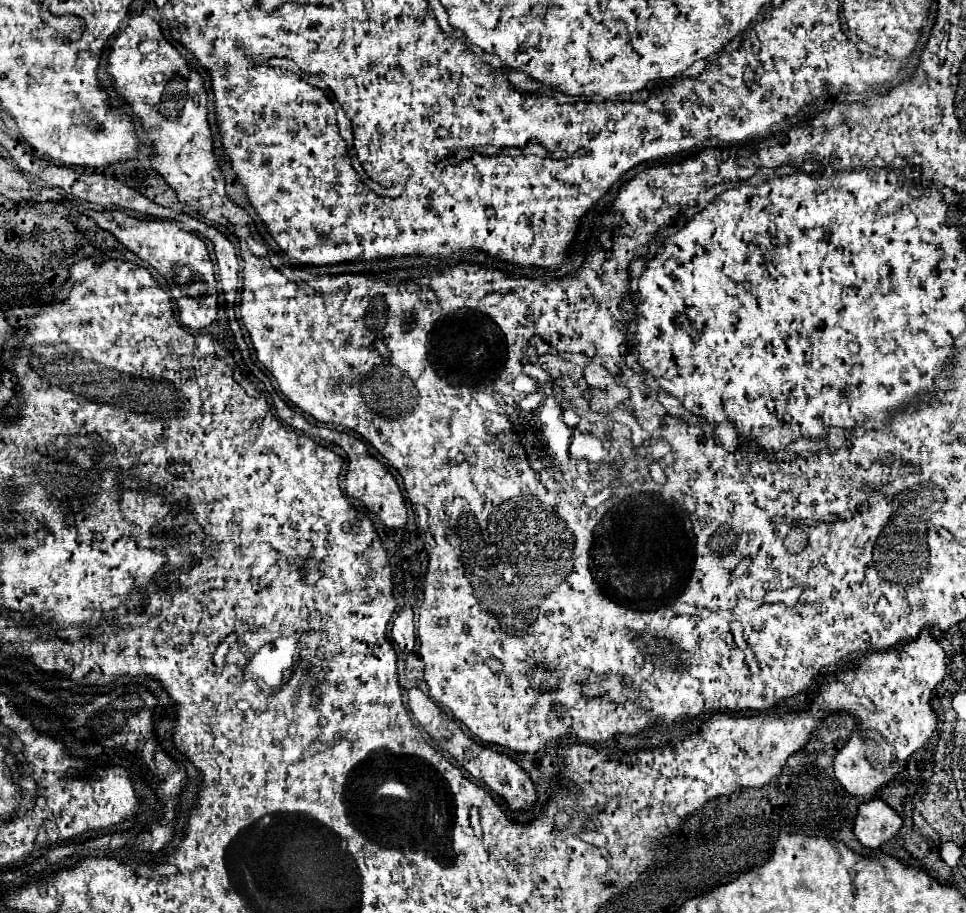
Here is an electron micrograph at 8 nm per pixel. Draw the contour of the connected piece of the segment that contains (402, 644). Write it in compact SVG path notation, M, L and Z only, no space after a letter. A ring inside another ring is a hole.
M400 611L398 617L392 623L392 639L394 643L402 649L402 651L410 651L414 649L414 639L416 639L416 631L414 631L414 621L412 621L414 613L410 611Z

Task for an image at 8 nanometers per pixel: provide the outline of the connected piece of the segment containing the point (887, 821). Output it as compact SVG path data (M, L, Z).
M882 799L862 803L854 819L854 835L866 847L880 847L884 841L892 839L900 831L900 827L900 815Z

